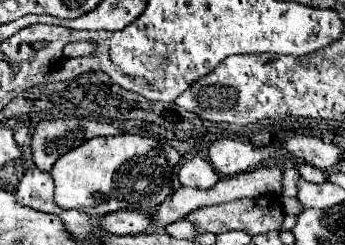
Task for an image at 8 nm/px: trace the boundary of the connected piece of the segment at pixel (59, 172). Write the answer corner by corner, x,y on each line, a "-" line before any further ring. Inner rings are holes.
116,135
116,137
94,137
74,151
68,151
54,163
50,175
56,183
54,189
54,203
62,209
78,209
84,211
96,219
102,215
120,211
120,209
136,209
146,211
154,205
160,205
170,195
170,179
172,169
180,161
180,155
166,143
160,143
156,139
140,137
140,135

